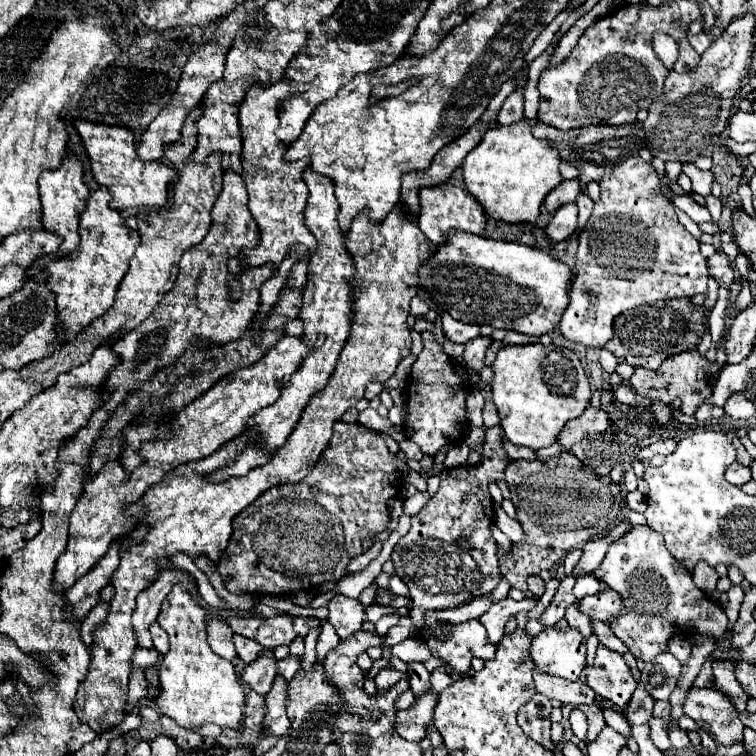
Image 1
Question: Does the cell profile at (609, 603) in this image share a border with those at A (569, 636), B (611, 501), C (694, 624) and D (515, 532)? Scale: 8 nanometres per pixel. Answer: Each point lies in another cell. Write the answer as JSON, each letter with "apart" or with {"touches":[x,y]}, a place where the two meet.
{"A":"apart","B":"apart","C":{"touches":[622,599]},"D":"apart"}

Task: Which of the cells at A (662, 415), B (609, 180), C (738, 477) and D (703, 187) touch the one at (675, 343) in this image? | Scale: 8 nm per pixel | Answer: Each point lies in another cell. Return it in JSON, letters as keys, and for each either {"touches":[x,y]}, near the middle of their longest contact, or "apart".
{"A":"apart","B":{"touches":[637,307]},"C":"apart","D":"apart"}

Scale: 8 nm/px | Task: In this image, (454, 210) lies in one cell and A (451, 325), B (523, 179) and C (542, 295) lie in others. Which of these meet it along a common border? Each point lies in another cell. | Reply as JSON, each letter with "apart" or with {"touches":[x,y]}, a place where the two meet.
{"A":"apart","B":{"touches":[478,203]},"C":{"touches":[462,231]}}

